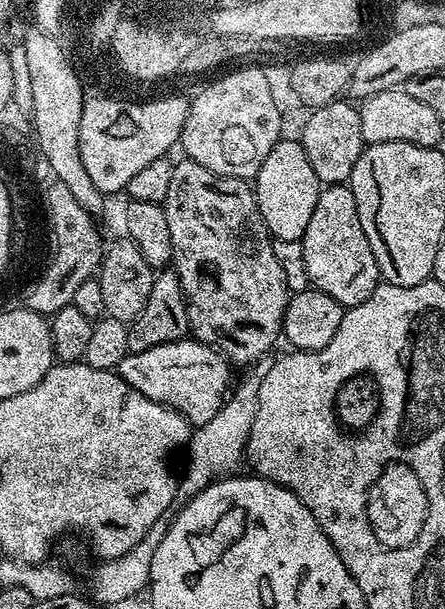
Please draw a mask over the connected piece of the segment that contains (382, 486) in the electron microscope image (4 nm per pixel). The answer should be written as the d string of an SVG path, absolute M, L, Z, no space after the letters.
M390 455L378 465L378 473L370 477L366 493L362 493L362 513L366 513L370 537L374 537L374 545L382 553L406 553L406 549L418 545L416 533L418 525L422 525L422 513L426 513L426 497L422 497L422 481L410 473L410 465L404 459Z

